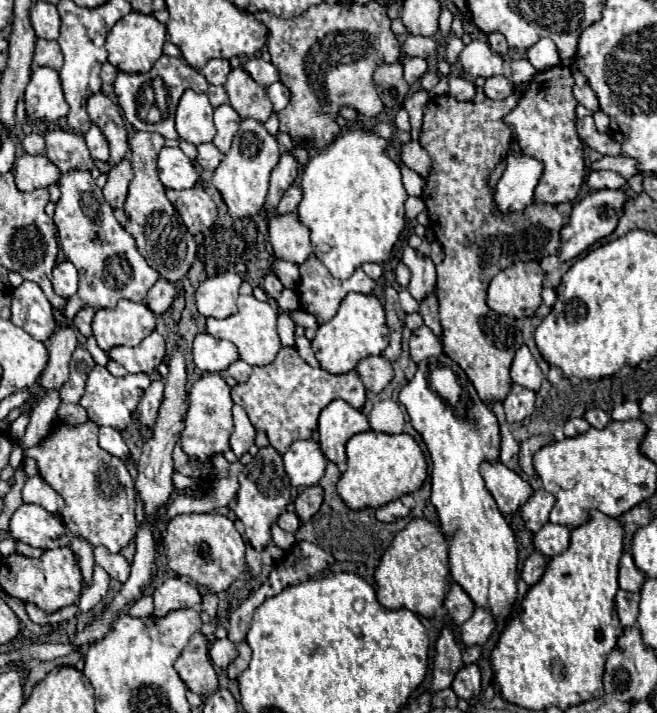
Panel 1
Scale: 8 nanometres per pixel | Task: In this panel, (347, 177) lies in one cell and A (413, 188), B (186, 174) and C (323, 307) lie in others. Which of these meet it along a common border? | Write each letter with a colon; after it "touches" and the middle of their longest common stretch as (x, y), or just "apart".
A: touches (401, 179)
B: apart
C: touches (330, 272)

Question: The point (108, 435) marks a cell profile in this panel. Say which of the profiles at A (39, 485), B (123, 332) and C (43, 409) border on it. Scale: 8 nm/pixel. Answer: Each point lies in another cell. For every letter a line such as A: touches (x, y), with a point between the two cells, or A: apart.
A: apart
B: apart
C: apart

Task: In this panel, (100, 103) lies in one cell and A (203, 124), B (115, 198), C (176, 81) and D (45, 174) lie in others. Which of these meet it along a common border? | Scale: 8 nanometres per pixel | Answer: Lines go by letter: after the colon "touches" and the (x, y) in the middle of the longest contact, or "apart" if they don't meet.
A: apart
B: touches (118, 162)
C: touches (122, 113)
D: apart

